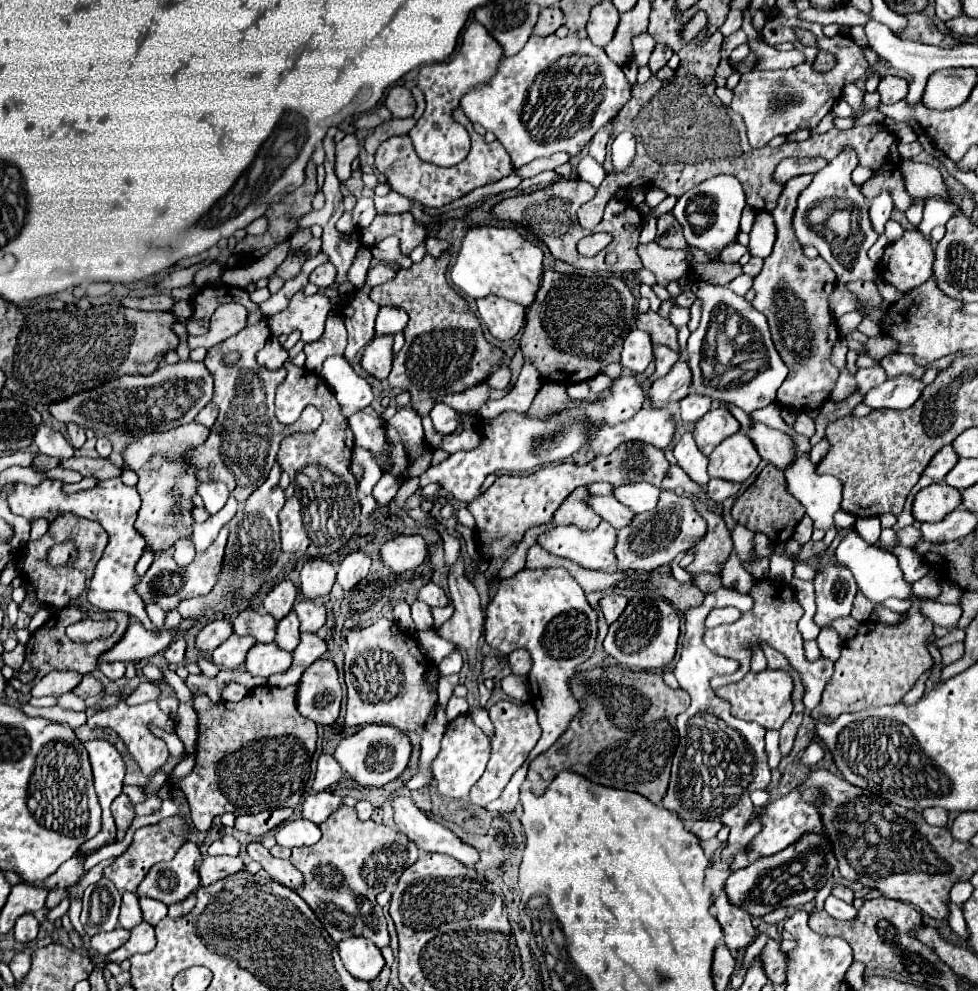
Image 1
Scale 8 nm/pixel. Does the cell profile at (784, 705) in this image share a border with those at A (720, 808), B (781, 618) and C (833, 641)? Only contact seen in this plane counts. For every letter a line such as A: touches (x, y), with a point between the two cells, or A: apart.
A: touches (735, 715)
B: touches (733, 682)
C: apart

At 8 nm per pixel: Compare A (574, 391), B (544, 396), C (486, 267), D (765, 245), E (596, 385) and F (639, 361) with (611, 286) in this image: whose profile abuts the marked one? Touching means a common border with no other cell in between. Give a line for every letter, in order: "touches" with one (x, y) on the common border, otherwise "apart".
A: touches (576, 382)
B: touches (555, 381)
C: touches (539, 290)
D: apart
E: touches (595, 376)
F: touches (623, 343)

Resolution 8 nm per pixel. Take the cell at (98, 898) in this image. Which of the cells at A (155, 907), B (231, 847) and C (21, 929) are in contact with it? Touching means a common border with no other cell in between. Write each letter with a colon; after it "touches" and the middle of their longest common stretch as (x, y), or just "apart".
A: apart
B: apart
C: apart

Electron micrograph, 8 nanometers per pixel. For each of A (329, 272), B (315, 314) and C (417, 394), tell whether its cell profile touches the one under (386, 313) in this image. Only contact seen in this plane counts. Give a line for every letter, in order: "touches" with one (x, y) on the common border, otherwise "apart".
A: apart
B: apart
C: touches (402, 309)

